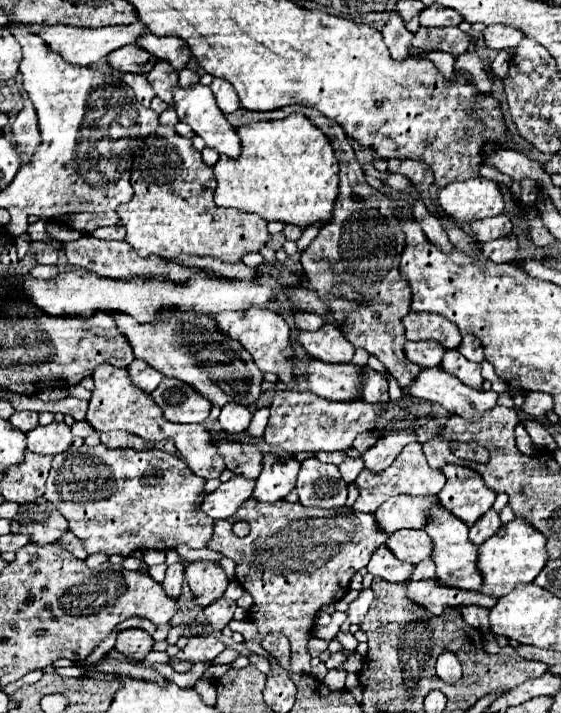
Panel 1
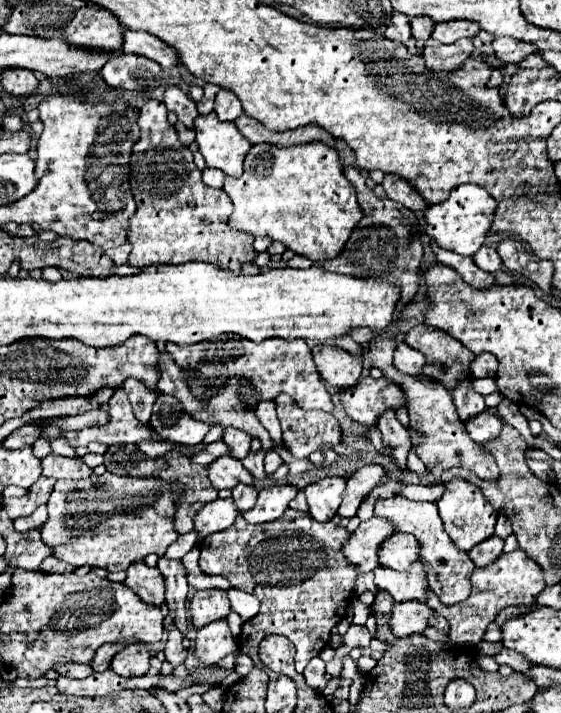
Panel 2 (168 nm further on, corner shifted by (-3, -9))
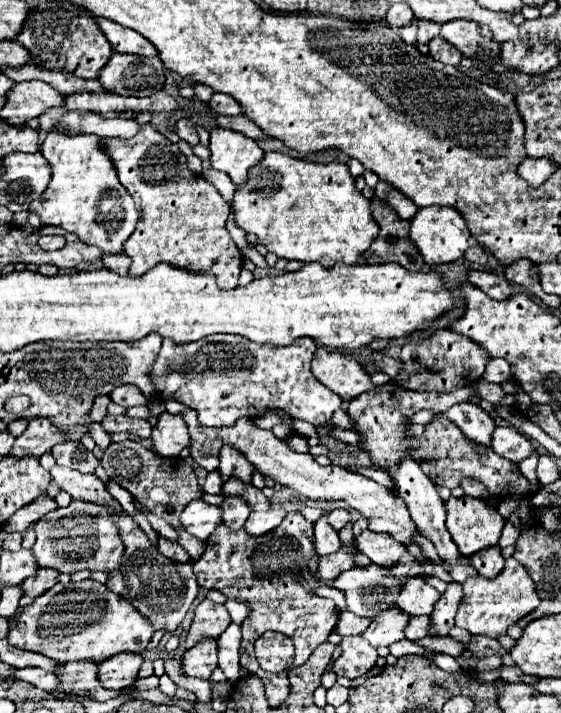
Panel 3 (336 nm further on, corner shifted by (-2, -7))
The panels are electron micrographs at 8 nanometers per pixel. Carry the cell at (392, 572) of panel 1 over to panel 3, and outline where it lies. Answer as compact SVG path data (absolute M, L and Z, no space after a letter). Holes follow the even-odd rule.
M407 579L397 595L395 595L395 605L399 605L403 611L407 611L409 615L431 615L433 605L439 599L439 591L433 589L431 585L423 583L421 579Z

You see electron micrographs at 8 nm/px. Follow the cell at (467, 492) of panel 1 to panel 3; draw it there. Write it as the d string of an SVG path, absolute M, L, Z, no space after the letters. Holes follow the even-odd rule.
M451 497L445 503L445 509L447 529L465 557L499 543L505 519L487 501L475 497Z

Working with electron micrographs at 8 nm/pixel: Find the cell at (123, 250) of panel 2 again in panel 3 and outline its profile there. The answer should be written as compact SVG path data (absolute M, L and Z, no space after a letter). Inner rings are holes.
M117 253L117 255L103 255L103 263L107 269L117 271L119 275L127 275L127 269L131 265L131 259L127 259L125 253Z

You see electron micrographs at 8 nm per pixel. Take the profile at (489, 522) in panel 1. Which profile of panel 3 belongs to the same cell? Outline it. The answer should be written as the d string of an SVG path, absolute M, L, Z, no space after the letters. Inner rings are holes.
M495 545L495 547L487 547L475 555L469 557L469 565L473 565L477 569L479 575L483 577L495 577L499 575L499 571L503 569L503 555L501 555L501 547Z

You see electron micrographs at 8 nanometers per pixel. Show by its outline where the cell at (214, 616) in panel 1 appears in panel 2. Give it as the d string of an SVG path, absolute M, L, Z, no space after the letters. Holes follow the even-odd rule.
M226 619L212 621L210 625L202 627L196 635L196 657L202 661L204 667L216 665L222 657L234 653L236 641L228 629Z

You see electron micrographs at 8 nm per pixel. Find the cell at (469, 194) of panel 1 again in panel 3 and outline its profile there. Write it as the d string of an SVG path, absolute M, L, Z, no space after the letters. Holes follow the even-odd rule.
M431 205L417 211L417 215L411 219L411 241L419 247L419 253L423 255L427 265L457 261L469 247L477 245L477 239L471 235L463 215L453 207L441 205Z

